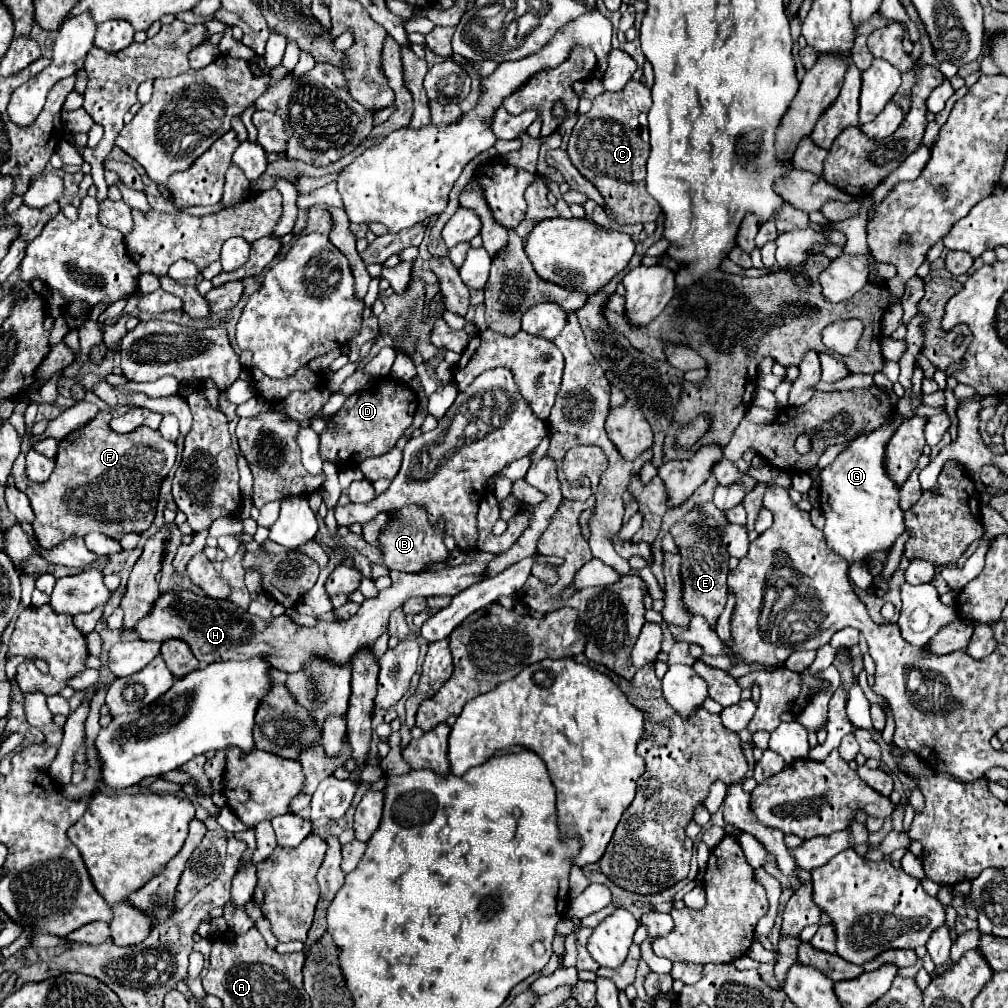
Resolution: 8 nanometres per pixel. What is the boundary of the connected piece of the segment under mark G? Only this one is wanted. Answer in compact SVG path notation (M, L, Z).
M900 413L892 415L894 421L888 421L888 425L882 425L880 429L874 429L868 435L856 437L846 451L842 451L828 467L822 469L822 489L820 489L820 505L826 515L826 525L824 525L824 535L828 547L844 557L848 563L854 561L864 561L870 553L876 551L890 551L896 543L896 539L906 531L902 513L900 513L900 487L894 485L894 481L888 477L884 471L884 453L888 447L888 441L896 427L904 421Z

